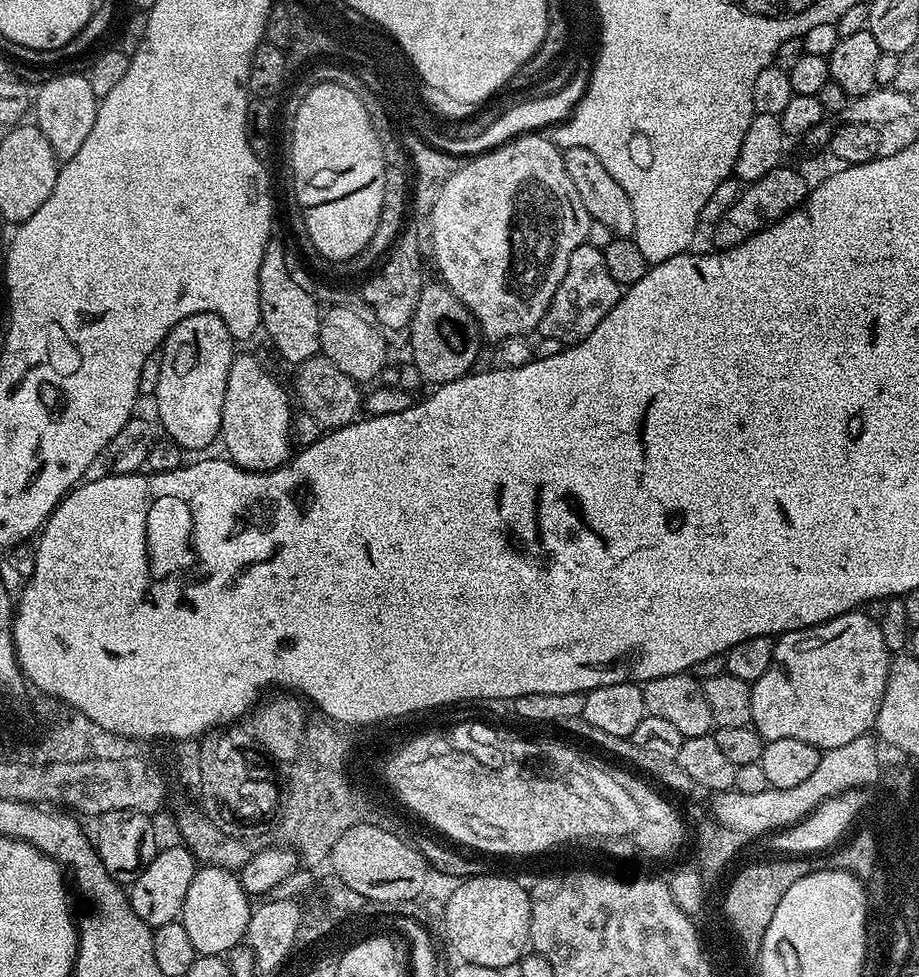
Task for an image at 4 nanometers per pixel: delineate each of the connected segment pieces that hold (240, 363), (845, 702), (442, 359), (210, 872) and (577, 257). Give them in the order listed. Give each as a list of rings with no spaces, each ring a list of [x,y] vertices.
[[[237,355],[230,366],[226,398],[222,402],[219,443],[224,443],[227,459],[247,472],[269,472],[288,463],[294,452],[294,411],[284,388],[252,356]]]
[[[857,610],[847,612],[833,620],[827,620],[821,624],[815,624],[809,628],[803,628],[797,632],[783,633],[776,640],[774,646],[774,658],[770,662],[770,670],[766,670],[766,674],[762,674],[762,678],[758,678],[755,684],[751,685],[752,689],[752,723],[751,727],[755,728],[765,741],[777,740],[778,738],[798,738],[798,742],[810,742],[810,746],[821,750],[845,746],[846,742],[853,742],[854,738],[869,735],[875,729],[876,719],[878,718],[878,710],[882,706],[882,698],[886,690],[886,682],[888,681],[888,673],[890,671],[890,653],[886,642],[882,642],[882,630],[878,630],[878,626],[874,626],[874,622],[870,619],[867,611]]]
[[[425,283],[418,298],[418,306],[414,310],[410,325],[410,363],[419,379],[421,376],[422,379],[429,380],[432,386],[439,386],[469,375],[477,367],[476,359],[480,356],[482,333],[479,322],[472,317],[471,310],[445,284],[435,283]]]
[[[204,866],[194,874],[194,882],[190,882],[180,920],[186,926],[186,934],[190,934],[197,954],[224,956],[245,939],[252,909],[250,897],[240,885],[240,877],[235,871]]]
[[[585,243],[570,254],[570,262],[566,266],[566,274],[554,290],[554,298],[546,310],[538,329],[539,335],[548,340],[557,340],[557,345],[567,346],[584,340],[610,314],[610,310],[620,300],[622,285],[610,278],[610,270],[606,270],[606,258],[601,249]]]

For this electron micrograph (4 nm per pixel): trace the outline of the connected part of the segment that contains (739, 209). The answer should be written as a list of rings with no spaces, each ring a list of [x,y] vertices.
[[[781,166],[770,170],[766,178],[758,178],[741,191],[734,206],[730,206],[730,210],[726,210],[726,214],[722,214],[722,218],[718,218],[718,222],[711,225],[710,230],[716,233],[715,238],[710,240],[713,249],[723,250],[738,246],[746,242],[746,238],[750,238],[755,232],[768,227],[775,220],[781,220],[787,212],[793,212],[795,208],[803,205],[808,199],[810,185],[804,180],[799,170],[795,167],[788,167]]]

